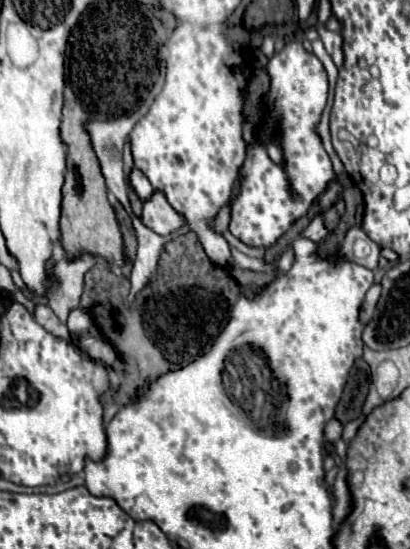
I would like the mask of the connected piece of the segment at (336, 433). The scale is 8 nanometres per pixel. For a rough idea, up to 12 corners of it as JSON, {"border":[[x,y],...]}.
{"border":[[335,419],[325,425],[325,439],[331,443],[341,437],[341,423]]}

